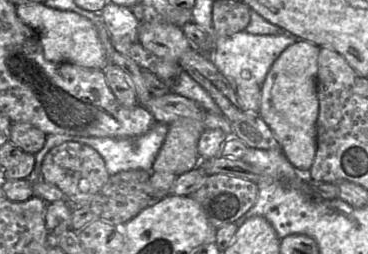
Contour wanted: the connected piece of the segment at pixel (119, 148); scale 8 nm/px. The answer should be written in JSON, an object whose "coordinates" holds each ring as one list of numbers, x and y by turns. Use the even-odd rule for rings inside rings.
{"coordinates":[[156,121,156,123,146,133,132,138,77,137,66,134,47,135,43,148,35,154,35,165,32,175,29,179,31,181,40,180,40,170,44,157,53,147,69,141,79,142,94,148,103,158,109,175,114,175,118,172,132,169,142,169,149,172,153,172,153,163,167,136,168,129,169,125,163,122]]}

